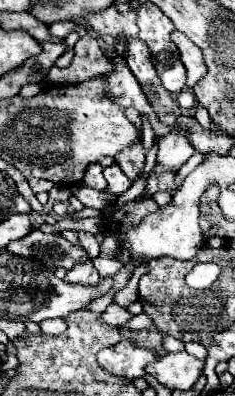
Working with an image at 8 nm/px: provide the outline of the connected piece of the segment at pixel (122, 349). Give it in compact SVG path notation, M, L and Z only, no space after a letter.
M119 329L119 333L123 333L123 337L117 345L101 349L97 353L99 365L119 377L127 377L127 379L145 377L145 367L151 361L155 361L159 355L151 349L143 349L135 345L131 341L131 337L135 335L133 329Z

